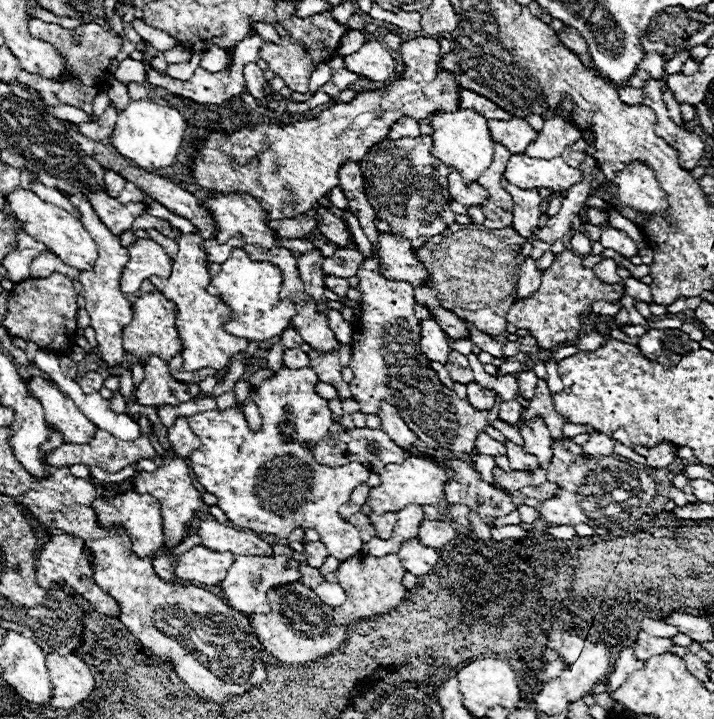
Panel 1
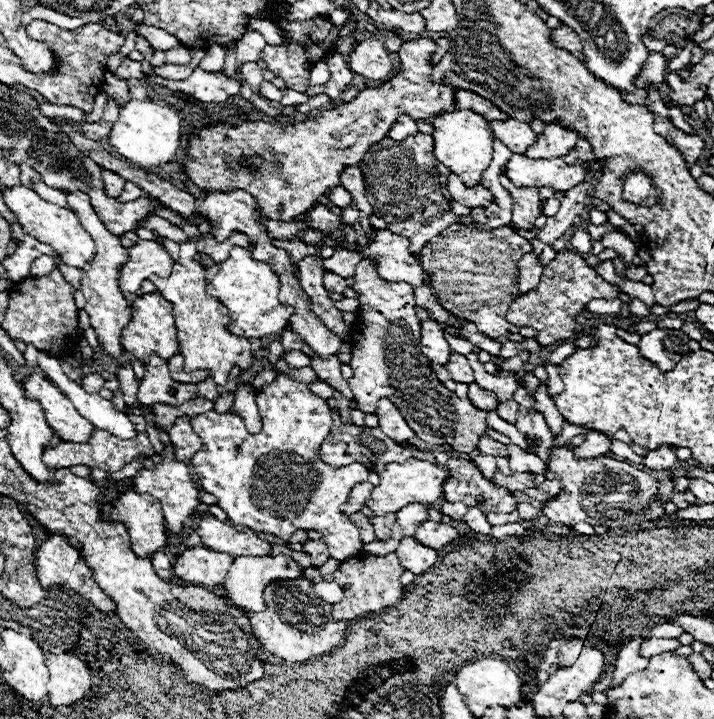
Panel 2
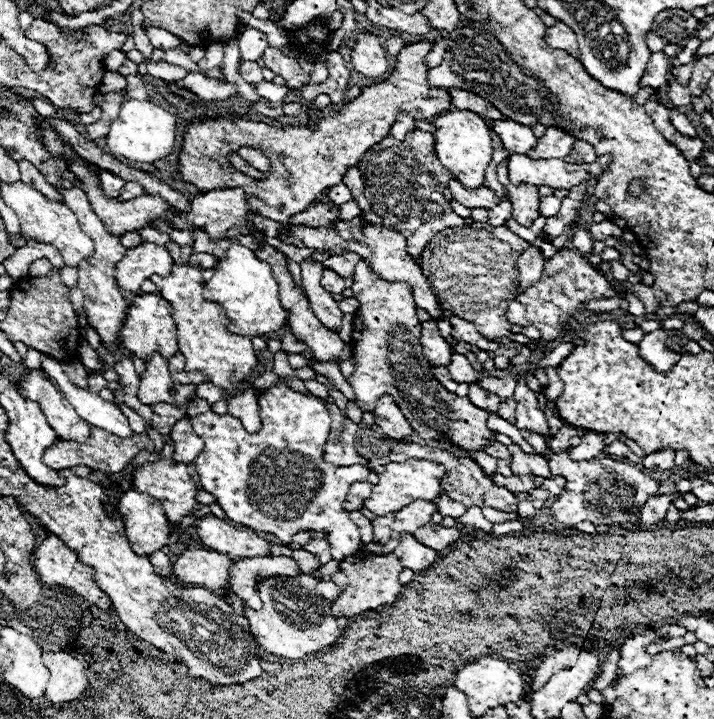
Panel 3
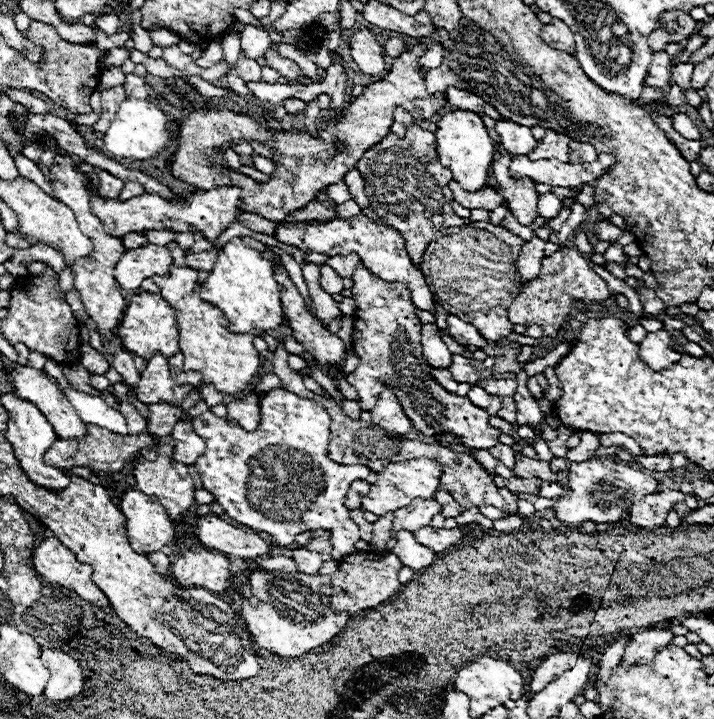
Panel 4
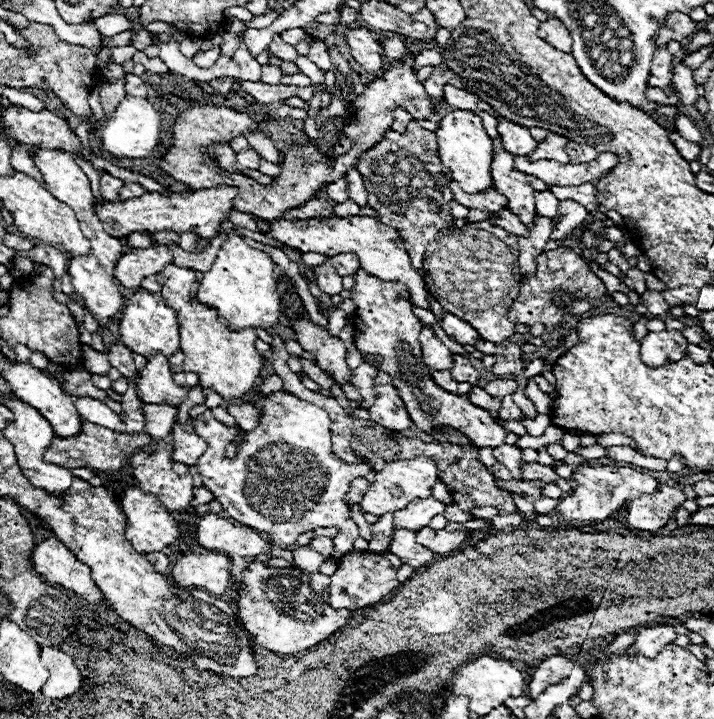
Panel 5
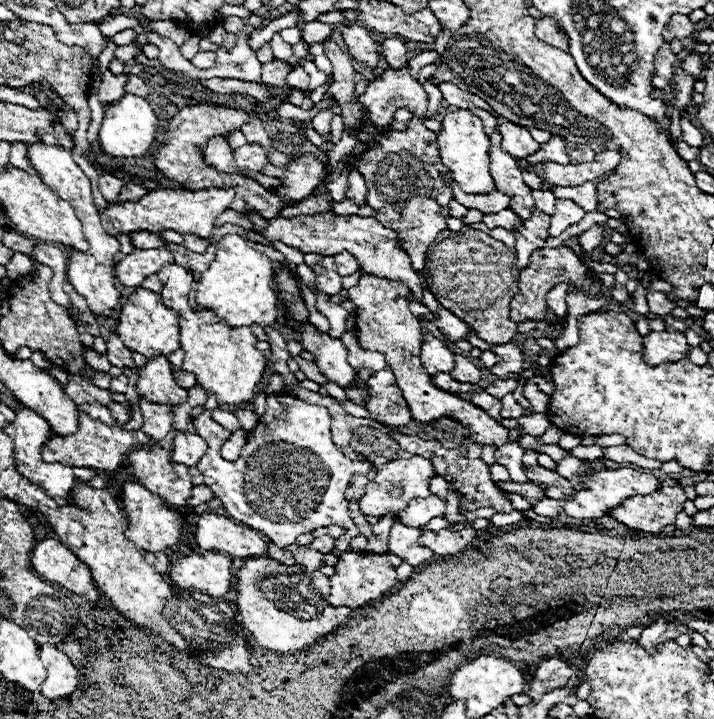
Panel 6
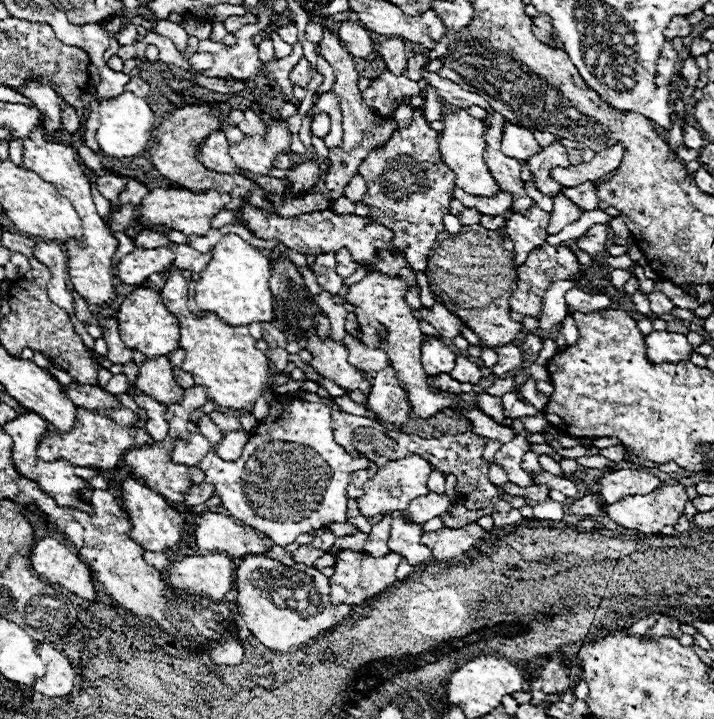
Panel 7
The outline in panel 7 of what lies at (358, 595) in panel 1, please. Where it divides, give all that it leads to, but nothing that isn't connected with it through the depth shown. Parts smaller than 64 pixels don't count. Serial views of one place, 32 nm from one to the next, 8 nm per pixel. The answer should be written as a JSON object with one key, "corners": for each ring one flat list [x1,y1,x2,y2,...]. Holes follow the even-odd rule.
{"corners":[[340,550,336,554,336,564,334,564,334,576,330,578,330,600,344,602,344,604,362,604,370,596,380,594,386,590,390,584,396,582,396,566,400,564,400,556,390,552,388,556,374,558,366,552,352,552,352,550]]}

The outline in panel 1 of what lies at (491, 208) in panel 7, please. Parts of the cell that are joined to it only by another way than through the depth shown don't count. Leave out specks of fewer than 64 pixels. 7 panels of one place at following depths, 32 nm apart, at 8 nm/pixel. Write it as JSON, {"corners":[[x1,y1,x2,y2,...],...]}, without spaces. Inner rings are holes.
{"corners":[[458,172,448,174,448,190,452,200,464,206,482,206,488,202,488,192,480,184,464,184]]}

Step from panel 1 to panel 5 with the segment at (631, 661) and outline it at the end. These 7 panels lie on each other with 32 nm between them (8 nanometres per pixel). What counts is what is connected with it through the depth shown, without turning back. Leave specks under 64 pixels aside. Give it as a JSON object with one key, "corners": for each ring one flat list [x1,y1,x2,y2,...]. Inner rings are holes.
{"corners":[[658,622,656,626,650,626,650,628,642,628,640,634,636,636,636,642,632,644,632,650,640,650,644,652,644,656,652,656,658,652,660,646,672,642,678,634,674,632,674,626,672,624,662,624]]}

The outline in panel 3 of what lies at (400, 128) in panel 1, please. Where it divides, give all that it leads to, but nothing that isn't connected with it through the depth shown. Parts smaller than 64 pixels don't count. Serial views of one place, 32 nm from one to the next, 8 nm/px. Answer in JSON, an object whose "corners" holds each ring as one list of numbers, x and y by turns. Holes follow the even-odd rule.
{"corners":[[400,112,400,114,396,114,396,120,394,120,394,124,392,124,390,134,392,134,394,138,402,140,412,128,414,128,414,118,412,118,408,112]]}

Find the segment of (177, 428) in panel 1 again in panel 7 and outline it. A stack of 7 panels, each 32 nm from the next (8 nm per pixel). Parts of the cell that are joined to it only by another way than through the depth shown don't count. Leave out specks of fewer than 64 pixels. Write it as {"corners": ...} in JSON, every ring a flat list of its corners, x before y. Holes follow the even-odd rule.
{"corners":[[190,432,190,436,176,444,172,460,184,466,198,466,200,460,210,452,210,442,200,432]]}

